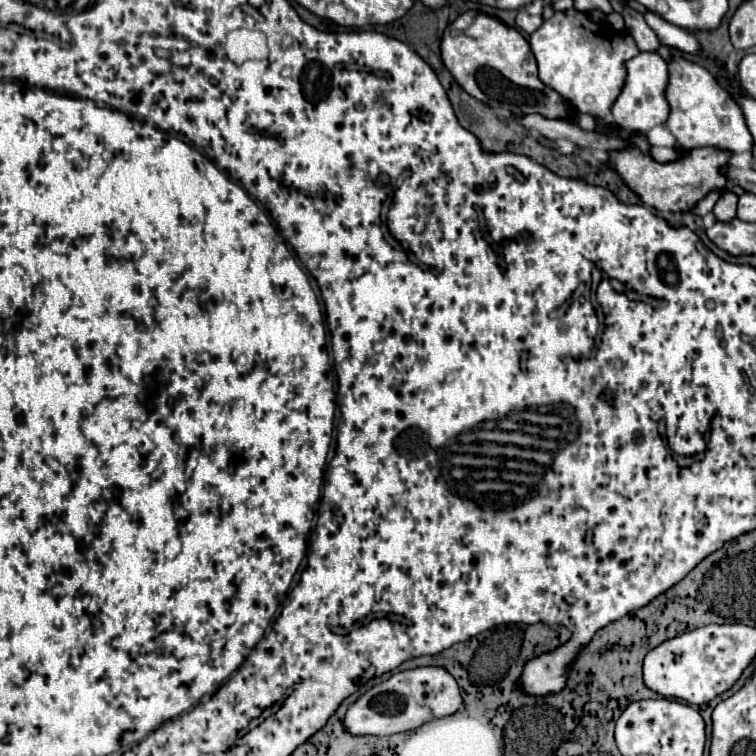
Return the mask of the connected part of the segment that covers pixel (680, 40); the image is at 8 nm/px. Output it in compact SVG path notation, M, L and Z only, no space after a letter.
M645 11L643 13L647 25L657 33L661 45L673 47L681 53L689 53L689 55L699 55L701 53L701 45L695 39L695 35L689 35L687 31L683 31L681 27L673 27L671 23L665 23L665 19L661 19L659 15Z

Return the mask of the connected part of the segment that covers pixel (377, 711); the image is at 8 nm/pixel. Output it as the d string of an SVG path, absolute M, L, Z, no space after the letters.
M419 667L419 669L411 669L411 671L401 671L391 675L387 681L373 685L369 691L365 691L345 713L343 719L343 727L349 735L355 737L363 737L363 735L393 735L393 733L401 733L401 731L411 731L417 729L419 725L427 723L433 717L445 717L445 715L453 715L455 711L459 711L463 707L461 701L461 693L457 687L457 681L443 669L443 667Z

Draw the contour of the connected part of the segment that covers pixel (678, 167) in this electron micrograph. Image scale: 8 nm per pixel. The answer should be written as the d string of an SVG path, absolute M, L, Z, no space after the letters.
M635 135L633 137L631 149L625 151L615 151L611 153L611 165L613 169L623 177L623 181L641 197L641 201L647 207L655 207L663 213L667 211L687 211L691 209L699 199L703 199L709 191L713 189L723 189L727 179L721 175L721 165L727 163L729 153L727 151L717 151L717 149L691 149L681 155L679 161L661 165L649 157L649 141L645 135Z

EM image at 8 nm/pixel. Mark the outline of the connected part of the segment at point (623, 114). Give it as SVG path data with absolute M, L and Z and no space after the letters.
M641 51L637 57L627 61L627 79L619 99L613 105L613 119L619 127L633 133L647 133L655 125L663 125L669 117L669 103L665 99L665 87L669 83L667 63L659 53Z

